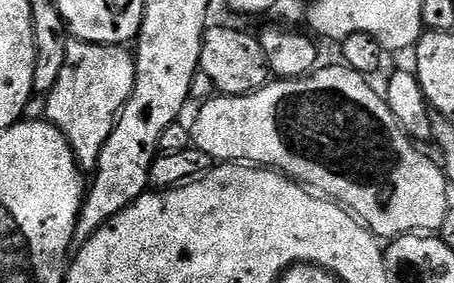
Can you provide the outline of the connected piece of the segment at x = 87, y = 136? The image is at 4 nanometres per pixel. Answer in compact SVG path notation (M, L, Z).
M69 41L66 65L58 75L58 84L46 96L47 121L66 136L81 171L95 171L102 148L114 132L116 119L130 100L136 83L136 60L131 49L123 45L103 46L97 42Z

